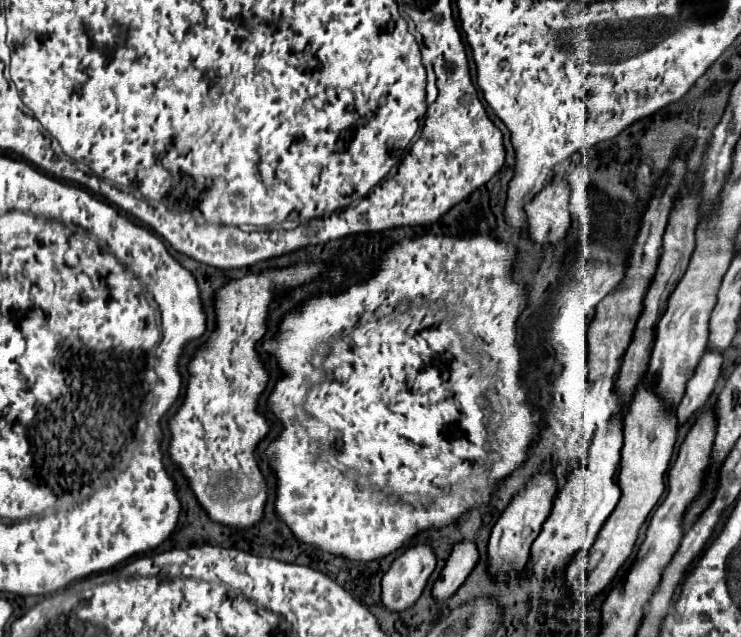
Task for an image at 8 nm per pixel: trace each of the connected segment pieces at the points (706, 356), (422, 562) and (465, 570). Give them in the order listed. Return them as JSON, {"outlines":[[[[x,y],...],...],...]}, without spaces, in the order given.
{"outlines":[[[[705,348],[699,364],[693,370],[693,376],[687,380],[685,386],[685,394],[677,406],[677,416],[679,416],[679,424],[683,424],[695,410],[699,410],[709,394],[715,388],[715,382],[719,378],[719,370],[721,370],[721,354],[715,352],[713,348]]],[[[415,544],[393,560],[383,576],[383,604],[389,610],[405,610],[421,596],[437,558],[431,544]]],[[[473,540],[457,542],[441,572],[441,578],[433,586],[433,596],[437,600],[451,596],[465,582],[465,578],[471,574],[477,562],[479,562],[477,544]]]]}

